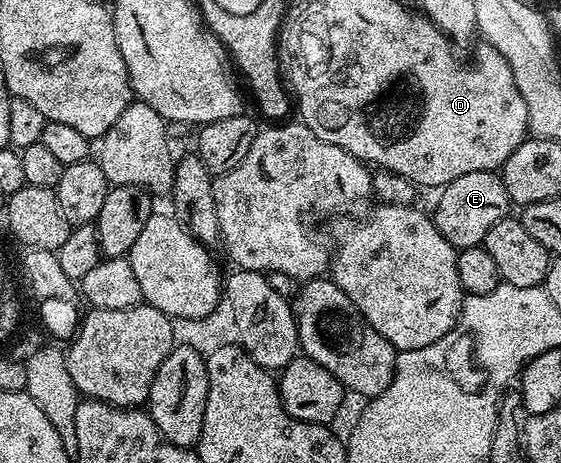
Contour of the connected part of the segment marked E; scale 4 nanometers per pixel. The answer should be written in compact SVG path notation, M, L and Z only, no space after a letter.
M475 172L462 174L439 189L440 197L436 200L436 213L431 213L431 220L437 230L456 249L479 248L483 245L490 226L509 215L510 201L506 194L503 179L496 172Z

